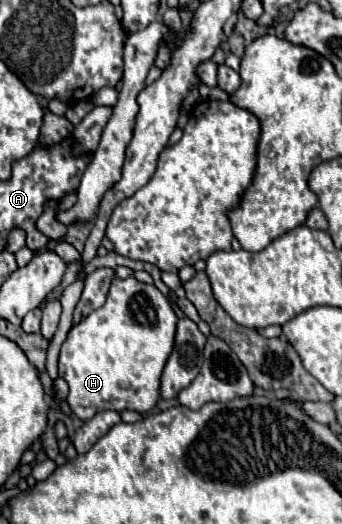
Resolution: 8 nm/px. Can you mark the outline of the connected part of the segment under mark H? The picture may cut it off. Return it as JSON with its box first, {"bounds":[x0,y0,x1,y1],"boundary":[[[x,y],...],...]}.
{"bounds":[59,277,179,421],"boundary":[[[135,277],[111,281],[107,301],[75,325],[59,355],[59,377],[69,383],[71,411],[89,421],[99,411],[131,409],[147,413],[159,399],[159,379],[173,351],[179,317],[167,297]]]}

